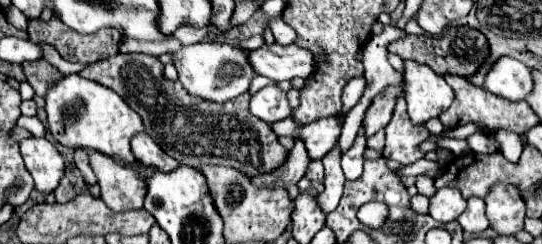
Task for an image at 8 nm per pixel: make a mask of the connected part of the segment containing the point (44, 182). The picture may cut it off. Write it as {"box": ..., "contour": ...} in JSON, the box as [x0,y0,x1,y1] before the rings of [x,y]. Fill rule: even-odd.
{"box":[20,138,64,194],"contour":[[[30,138],[20,142],[20,152],[34,178],[34,188],[42,194],[54,192],[64,176],[64,158],[56,146],[46,138]]]}

